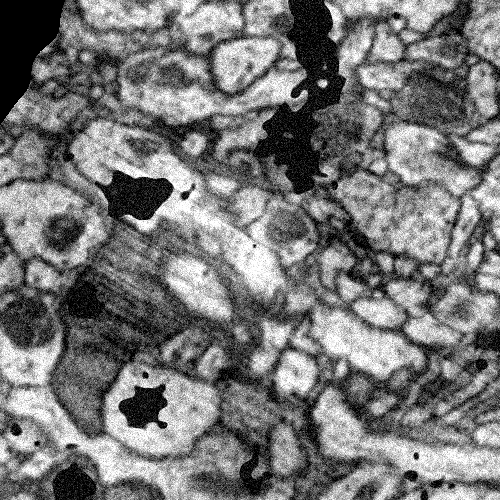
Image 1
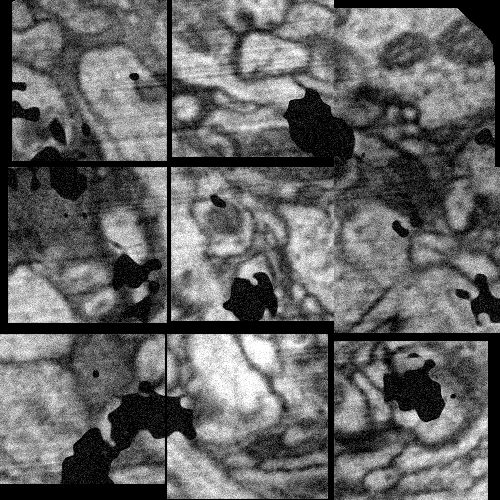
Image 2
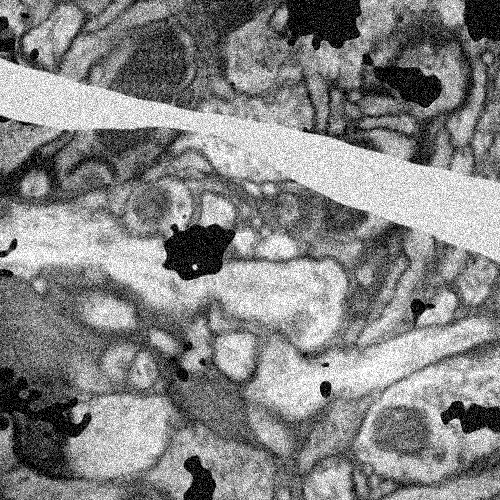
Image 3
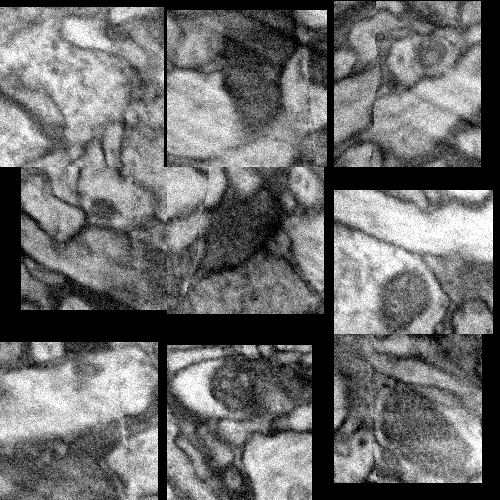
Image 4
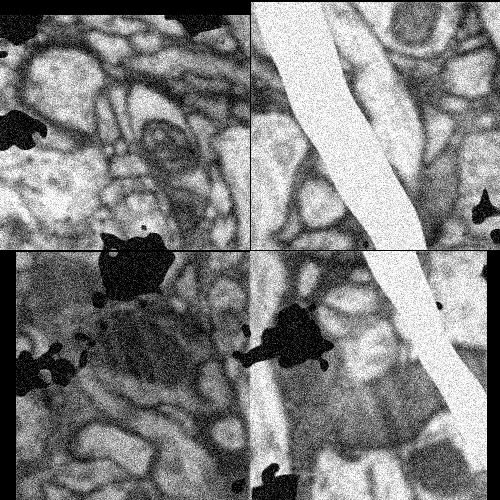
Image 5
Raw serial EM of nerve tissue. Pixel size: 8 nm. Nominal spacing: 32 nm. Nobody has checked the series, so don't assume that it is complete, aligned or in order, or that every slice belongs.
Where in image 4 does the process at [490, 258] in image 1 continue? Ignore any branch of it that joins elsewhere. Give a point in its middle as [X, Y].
[55, 163]

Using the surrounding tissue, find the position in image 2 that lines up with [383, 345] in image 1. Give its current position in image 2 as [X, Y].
[247, 380]

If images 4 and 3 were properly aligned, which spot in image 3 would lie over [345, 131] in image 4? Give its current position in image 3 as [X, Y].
[253, 316]

